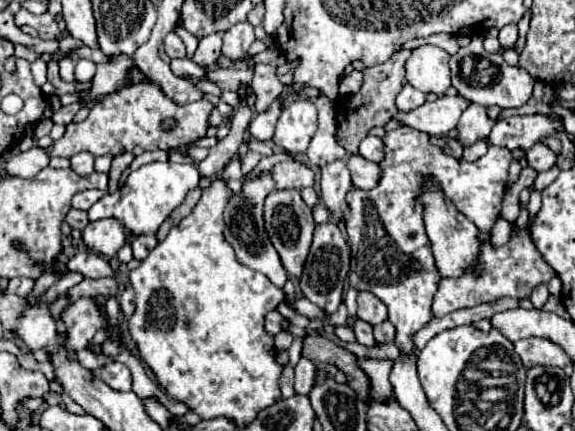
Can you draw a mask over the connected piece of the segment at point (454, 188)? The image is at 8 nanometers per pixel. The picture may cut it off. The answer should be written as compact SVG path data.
M400 127L396 131L388 131L384 137L386 143L386 157L380 161L382 167L382 177L378 185L370 191L362 191L352 187L346 195L348 203L348 241L352 249L352 263L350 263L350 285L356 287L358 291L372 291L386 307L388 307L388 317L390 323L396 327L396 345L400 347L402 353L414 351L414 343L410 341L410 335L416 333L420 327L424 327L432 313L432 297L438 289L440 273L434 265L434 257L430 251L430 241L424 231L424 221L422 221L422 209L418 205L418 195L422 193L422 183L424 177L432 175L438 179L440 189L446 193L446 197L458 207L460 213L464 213L480 231L492 229L496 219L500 217L502 209L502 195L506 191L508 183L508 165L512 161L512 153L504 147L494 147L488 145L488 153L480 157L478 161L468 162L465 159L456 159L444 155L440 147L432 147L428 143L428 135L422 131L416 131L412 127Z

